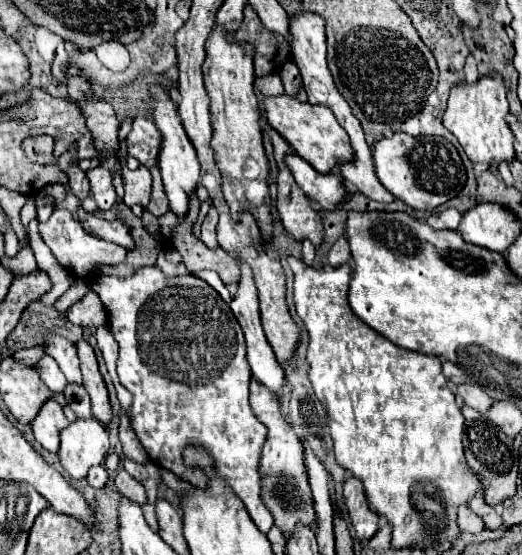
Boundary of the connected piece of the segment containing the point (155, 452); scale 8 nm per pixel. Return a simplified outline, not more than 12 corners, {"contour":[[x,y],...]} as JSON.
{"contour":[[98,276],[150,460],[202,444],[252,522],[266,426],[246,340],[196,276]]}

